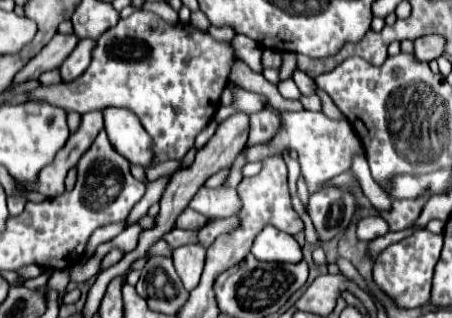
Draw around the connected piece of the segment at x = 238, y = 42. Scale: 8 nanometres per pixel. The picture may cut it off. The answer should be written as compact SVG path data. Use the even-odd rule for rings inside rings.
M236 35L234 39L232 39L232 49L240 55L240 59L244 61L244 63L248 63L248 67L252 67L254 71L258 71L258 73L262 73L262 67L260 67L260 57L262 57L262 47L256 43L256 41L252 41L250 37L246 37L246 35Z

